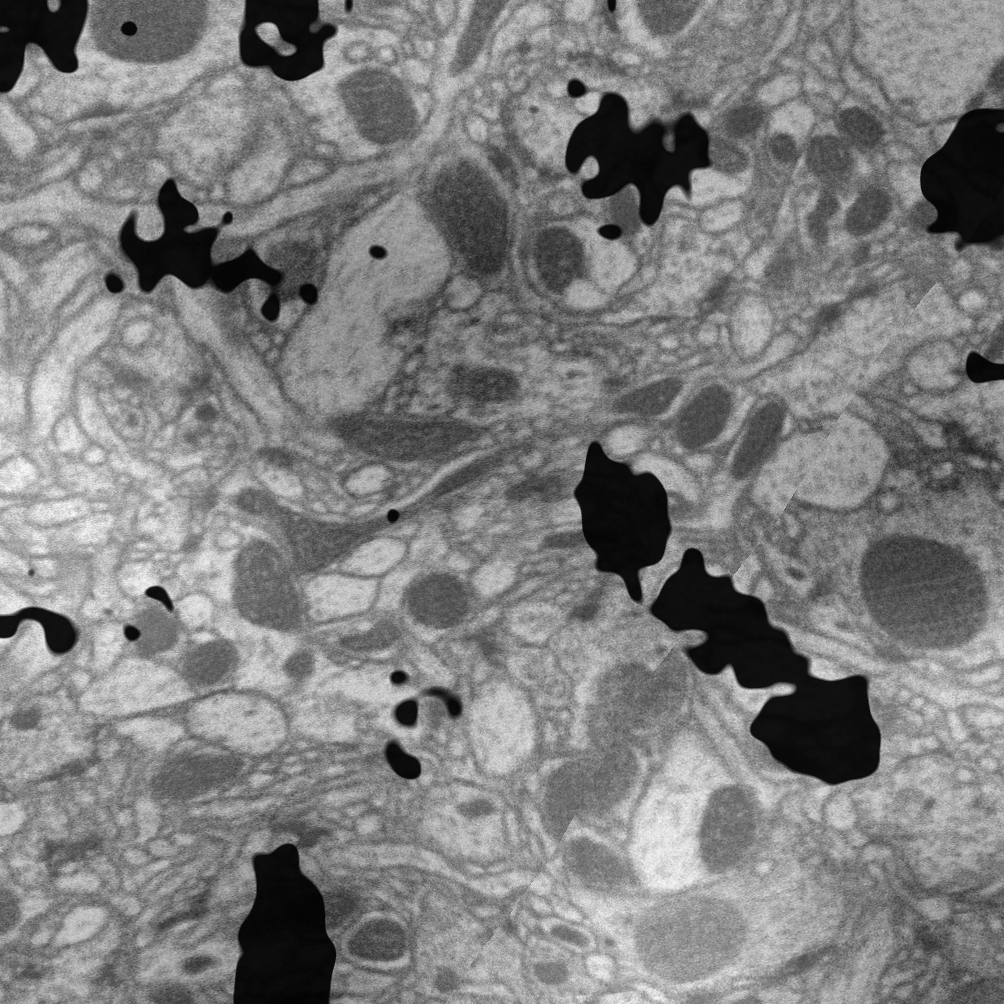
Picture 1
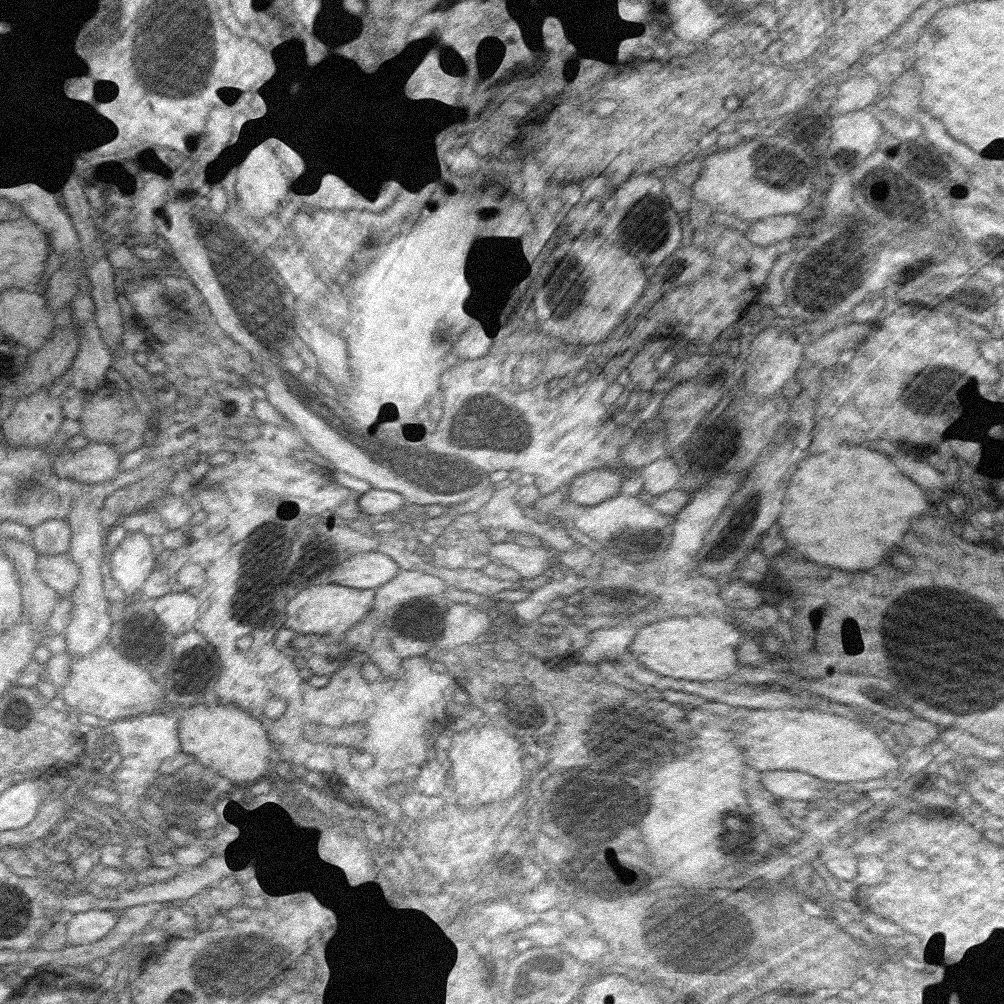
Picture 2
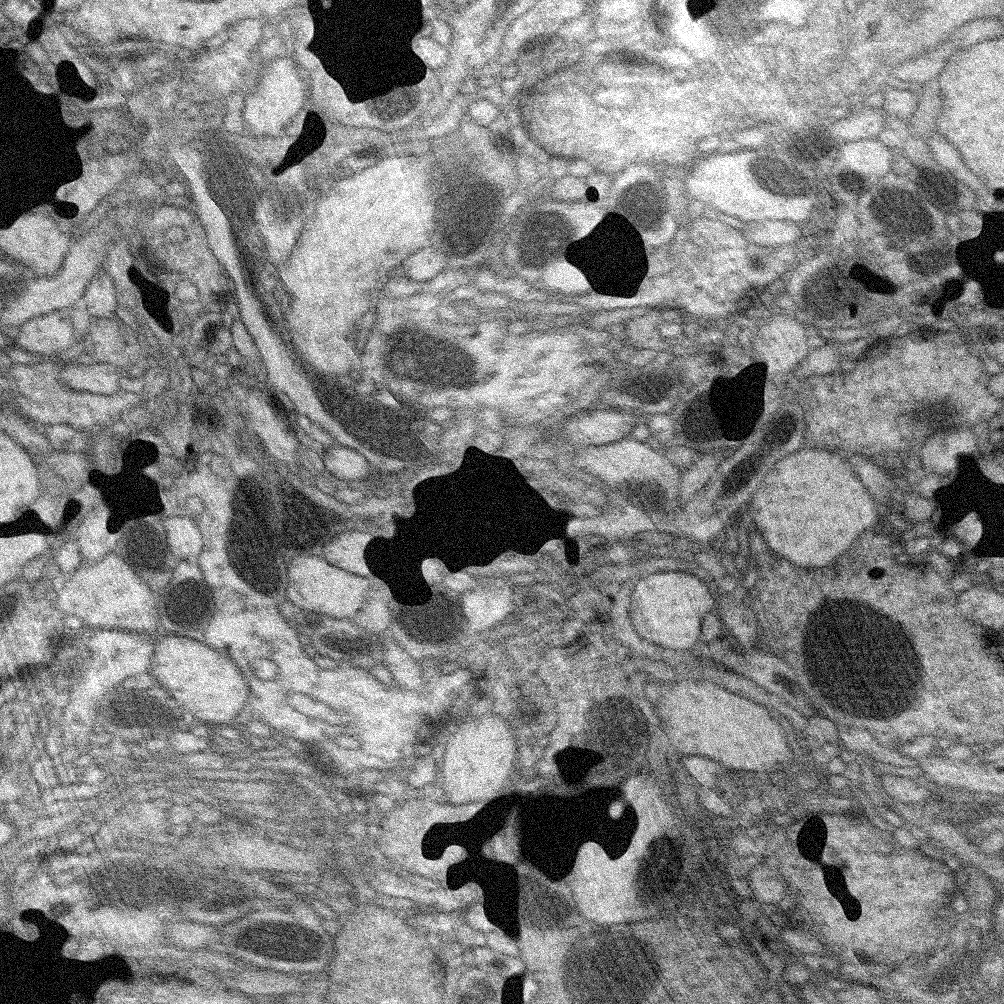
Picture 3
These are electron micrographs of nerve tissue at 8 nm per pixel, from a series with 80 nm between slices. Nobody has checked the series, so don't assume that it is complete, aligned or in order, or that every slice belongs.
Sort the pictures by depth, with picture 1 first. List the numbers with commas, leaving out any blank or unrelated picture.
1, 3, 2

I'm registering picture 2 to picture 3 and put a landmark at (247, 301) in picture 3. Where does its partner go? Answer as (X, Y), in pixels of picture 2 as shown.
(275, 379)

